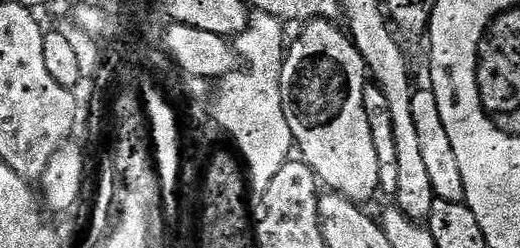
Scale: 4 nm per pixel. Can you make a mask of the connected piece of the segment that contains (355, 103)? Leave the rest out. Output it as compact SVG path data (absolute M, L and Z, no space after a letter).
M315 18L312 22L306 22L300 27L301 35L297 39L288 43L285 51L285 63L281 69L281 95L283 96L283 112L287 116L287 124L291 124L291 132L293 133L293 140L296 149L301 150L300 157L308 164L314 172L316 172L318 179L322 183L325 182L330 191L334 194L341 194L347 200L356 202L358 204L366 204L372 200L376 194L381 190L381 181L379 180L379 156L375 153L375 140L371 140L371 124L367 124L367 108L363 108L363 88L367 84L367 71L365 68L365 61L363 56L359 56L359 52L355 48L352 38L340 25L337 27L336 21L328 18Z

